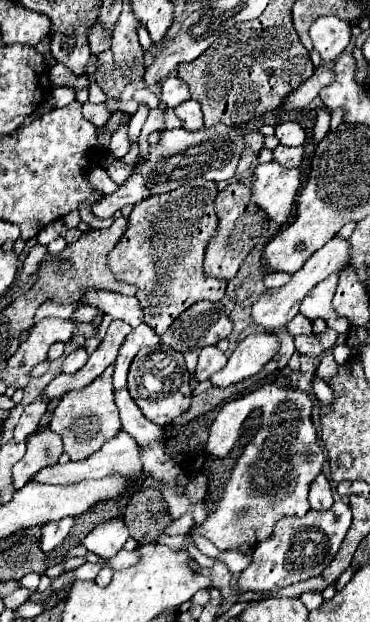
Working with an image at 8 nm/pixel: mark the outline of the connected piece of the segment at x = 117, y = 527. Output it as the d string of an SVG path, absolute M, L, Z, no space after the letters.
M111 519L97 525L85 539L83 545L87 551L99 555L101 559L111 559L123 549L123 543L129 539L129 531L121 519Z

